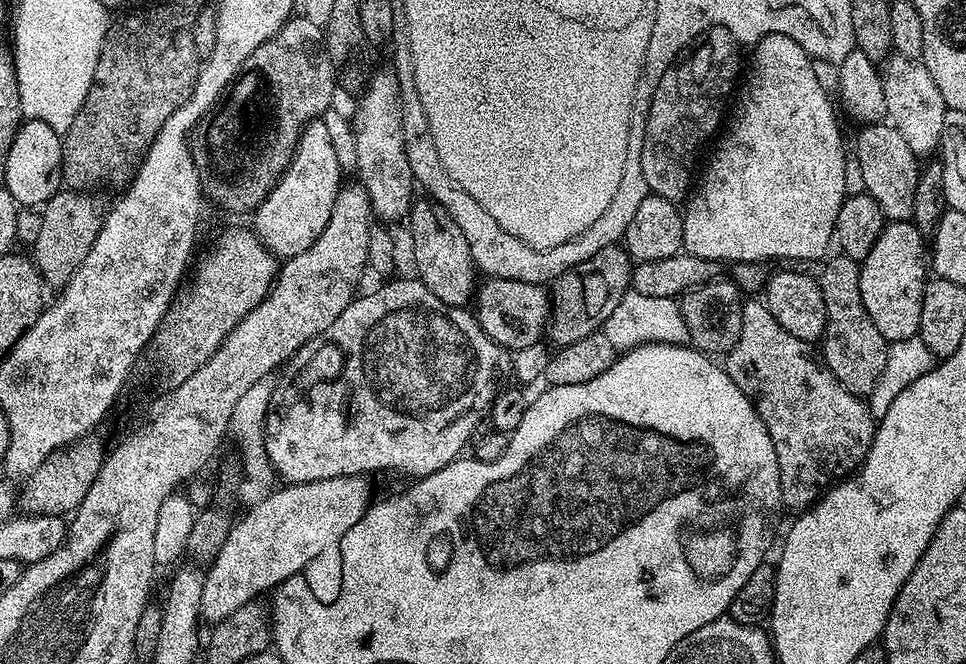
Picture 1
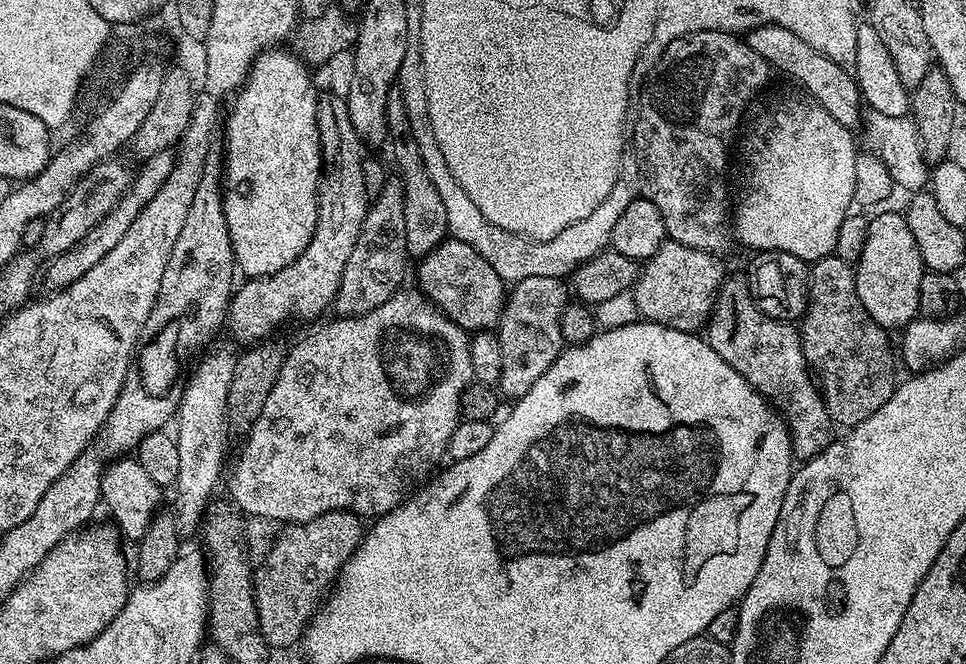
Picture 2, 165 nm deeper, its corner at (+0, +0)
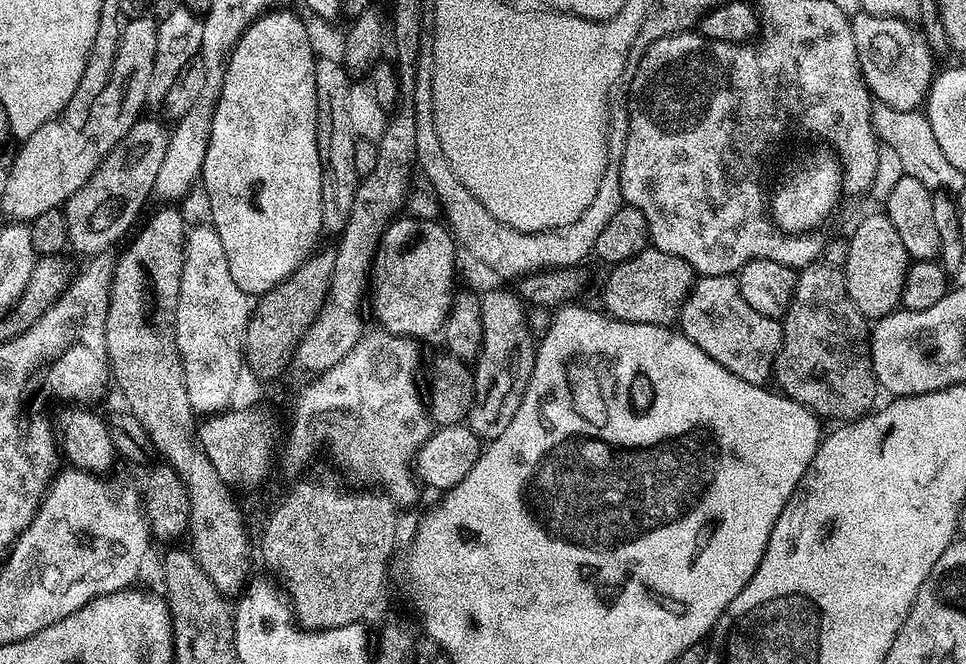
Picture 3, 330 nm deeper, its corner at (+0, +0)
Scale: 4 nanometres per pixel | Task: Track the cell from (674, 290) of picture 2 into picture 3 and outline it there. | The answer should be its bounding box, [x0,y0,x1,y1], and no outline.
[603,247,694,326]

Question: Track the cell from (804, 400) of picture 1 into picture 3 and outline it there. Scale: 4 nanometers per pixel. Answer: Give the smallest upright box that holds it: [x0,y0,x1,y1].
[678,275,784,386]

